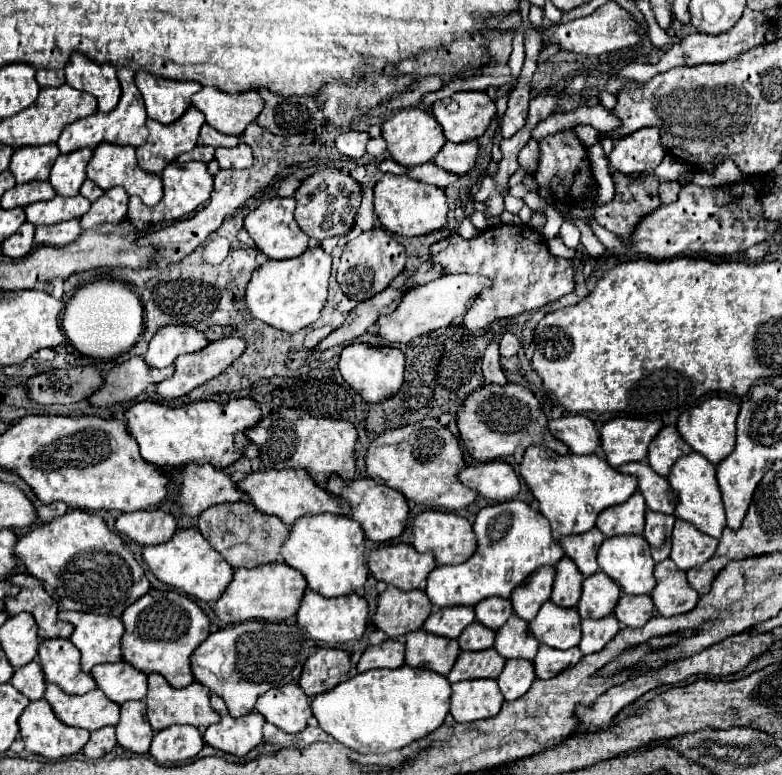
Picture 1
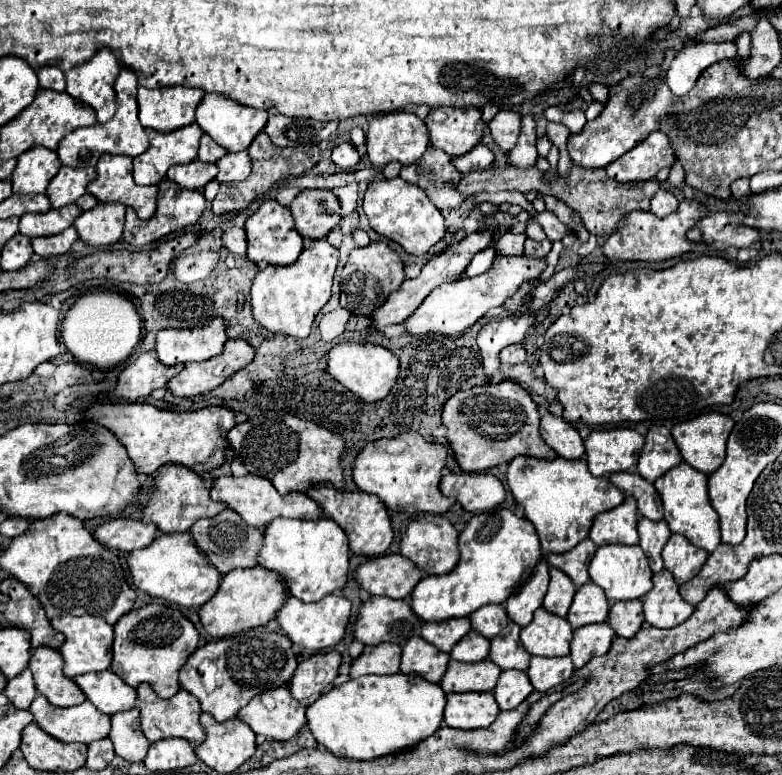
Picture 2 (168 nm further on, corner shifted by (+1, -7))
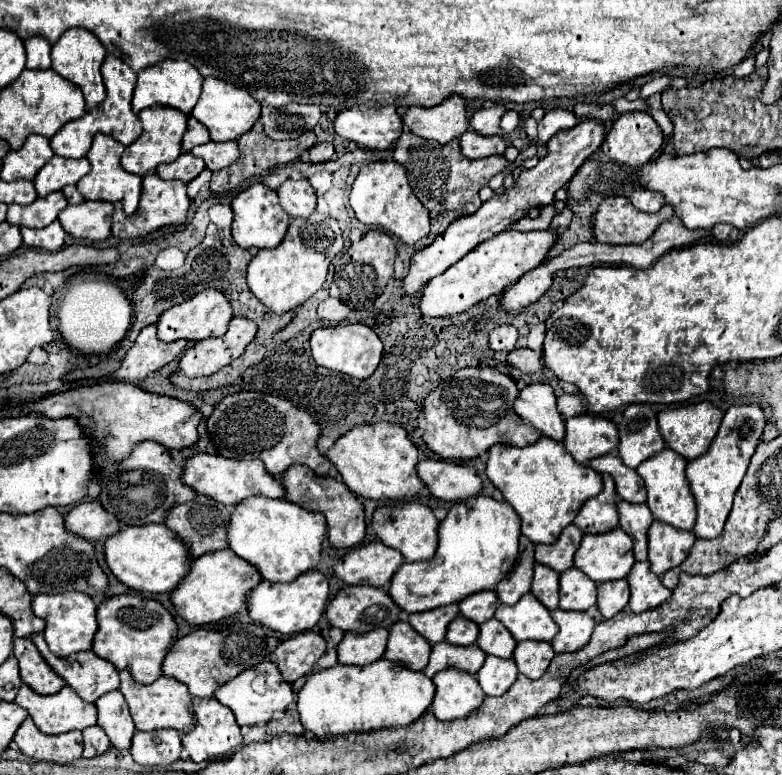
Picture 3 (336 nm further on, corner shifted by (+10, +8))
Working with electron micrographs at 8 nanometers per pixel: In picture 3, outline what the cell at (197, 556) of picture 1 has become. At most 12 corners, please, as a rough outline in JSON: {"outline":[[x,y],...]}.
{"outline":[[164,524],[104,542],[112,574],[138,592],[172,592],[192,556]]}

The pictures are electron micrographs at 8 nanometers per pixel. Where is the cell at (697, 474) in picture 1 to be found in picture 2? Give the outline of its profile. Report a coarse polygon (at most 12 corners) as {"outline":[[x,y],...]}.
{"outline":[[683,461],[653,485],[671,533],[721,543],[707,475]]}

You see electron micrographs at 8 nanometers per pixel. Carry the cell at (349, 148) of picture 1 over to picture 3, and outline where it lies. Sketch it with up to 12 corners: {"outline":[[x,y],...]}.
{"outline":[[322,142],[310,148],[312,162],[326,162],[334,156],[334,144]]}

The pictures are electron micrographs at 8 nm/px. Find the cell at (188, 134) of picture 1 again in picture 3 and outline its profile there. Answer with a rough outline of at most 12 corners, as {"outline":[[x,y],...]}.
{"outline":[[146,108],[144,132],[120,164],[144,176],[180,156],[188,116]]}

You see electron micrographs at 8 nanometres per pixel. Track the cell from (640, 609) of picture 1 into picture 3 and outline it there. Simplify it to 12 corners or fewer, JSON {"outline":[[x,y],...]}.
{"outline":[[626,580],[598,586],[598,608],[606,620],[630,600]]}

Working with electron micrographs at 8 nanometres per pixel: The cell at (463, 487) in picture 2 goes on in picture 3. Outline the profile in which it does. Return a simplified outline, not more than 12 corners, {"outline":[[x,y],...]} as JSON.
{"outline":[[422,458],[418,476],[444,502],[478,496],[468,464]]}

